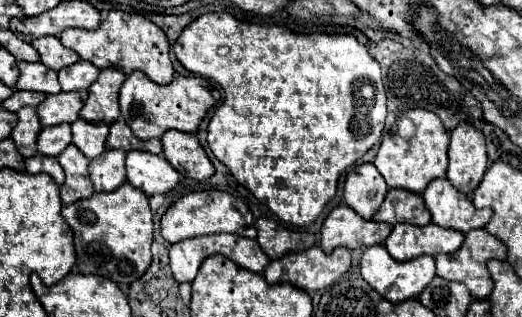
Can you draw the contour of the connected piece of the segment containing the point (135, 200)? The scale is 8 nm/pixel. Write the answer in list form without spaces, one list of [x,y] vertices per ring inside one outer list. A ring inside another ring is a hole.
[[[129,182],[113,192],[95,192],[91,198],[63,208],[63,218],[75,234],[77,268],[81,274],[101,274],[117,284],[131,284],[151,264],[153,212],[149,198]]]

